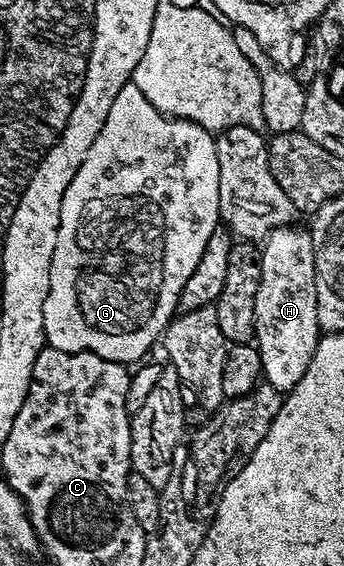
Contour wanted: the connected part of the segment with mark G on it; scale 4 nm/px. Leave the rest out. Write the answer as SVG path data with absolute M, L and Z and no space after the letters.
M132 83L123 86L119 95L115 95L115 103L111 103L111 111L107 111L107 119L95 135L95 143L91 143L91 151L87 151L87 159L75 171L75 179L67 187L61 204L59 215L59 235L55 243L55 255L49 268L49 290L43 303L43 327L48 348L67 351L68 353L94 353L108 361L118 361L128 366L129 361L140 362L145 352L153 344L162 340L170 321L178 312L177 304L181 298L187 279L198 265L203 251L207 247L207 239L219 228L221 212L219 211L219 159L217 158L217 142L206 130L197 128L187 121L178 121L176 117L166 117L135 87Z

